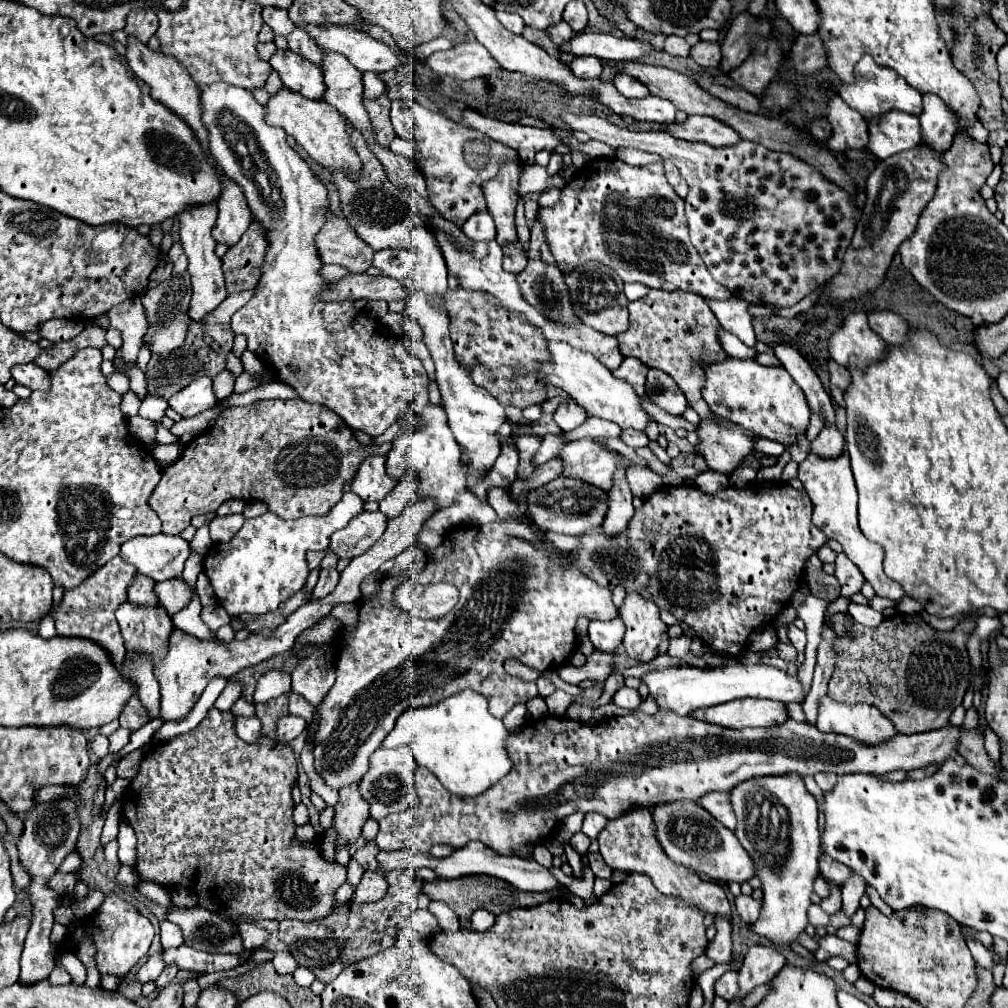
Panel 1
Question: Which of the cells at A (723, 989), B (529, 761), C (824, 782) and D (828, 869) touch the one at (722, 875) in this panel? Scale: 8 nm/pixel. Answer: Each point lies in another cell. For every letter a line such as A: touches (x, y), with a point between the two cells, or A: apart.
A: apart
B: touches (672, 801)
C: apart
D: apart

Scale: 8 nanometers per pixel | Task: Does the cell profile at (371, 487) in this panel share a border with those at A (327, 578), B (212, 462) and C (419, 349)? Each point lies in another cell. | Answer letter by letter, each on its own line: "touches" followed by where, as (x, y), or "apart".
A: apart
B: touches (365, 458)
C: apart

